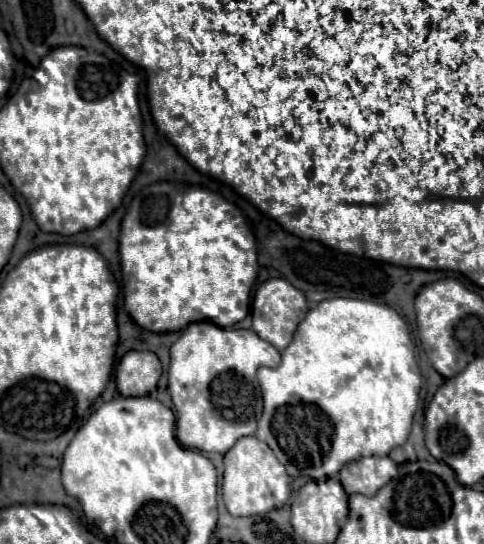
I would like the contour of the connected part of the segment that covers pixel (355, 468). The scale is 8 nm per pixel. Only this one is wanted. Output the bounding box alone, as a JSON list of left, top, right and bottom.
[340,456,398,496]

